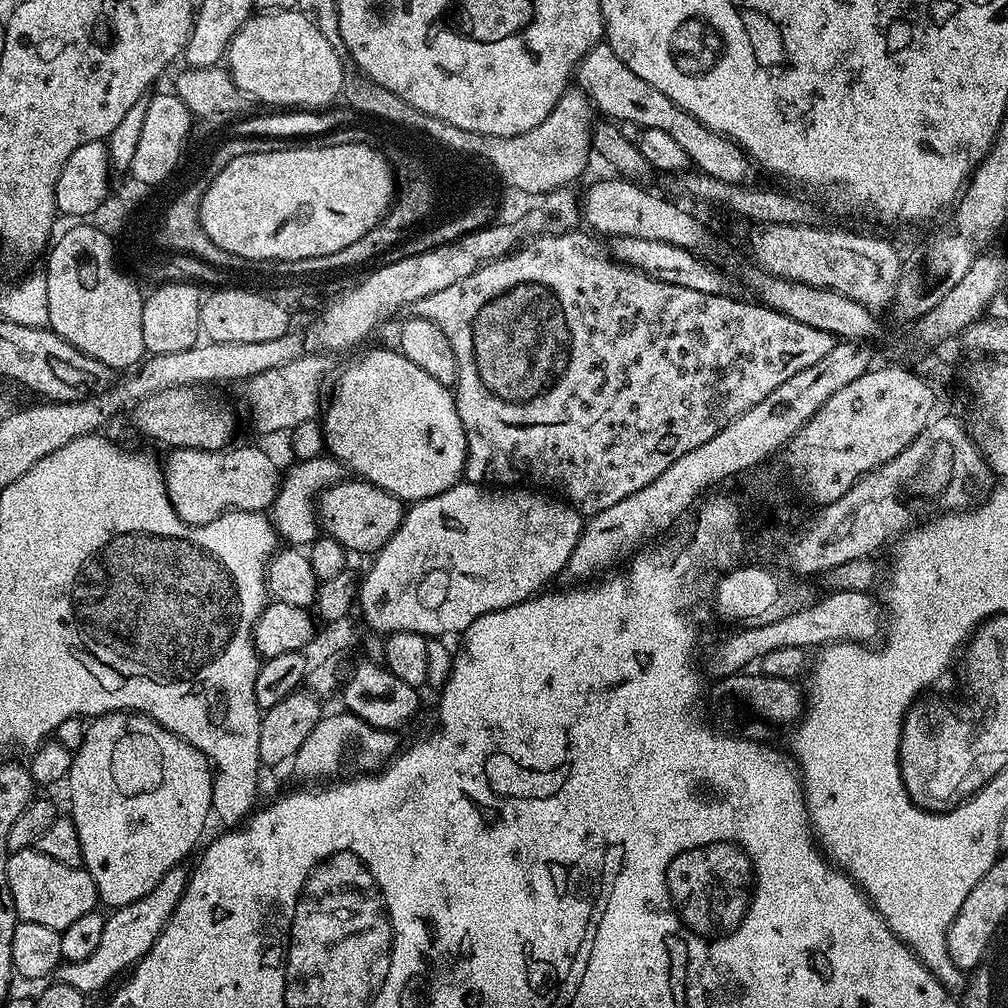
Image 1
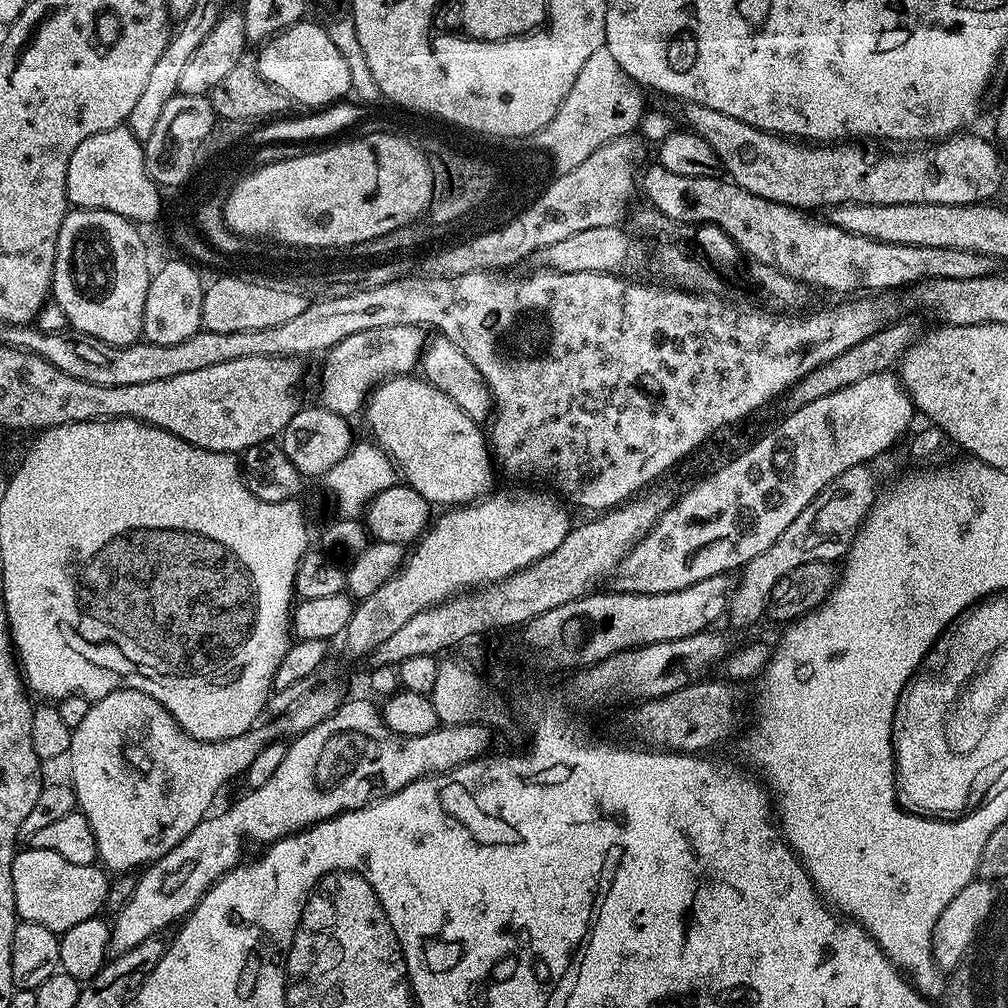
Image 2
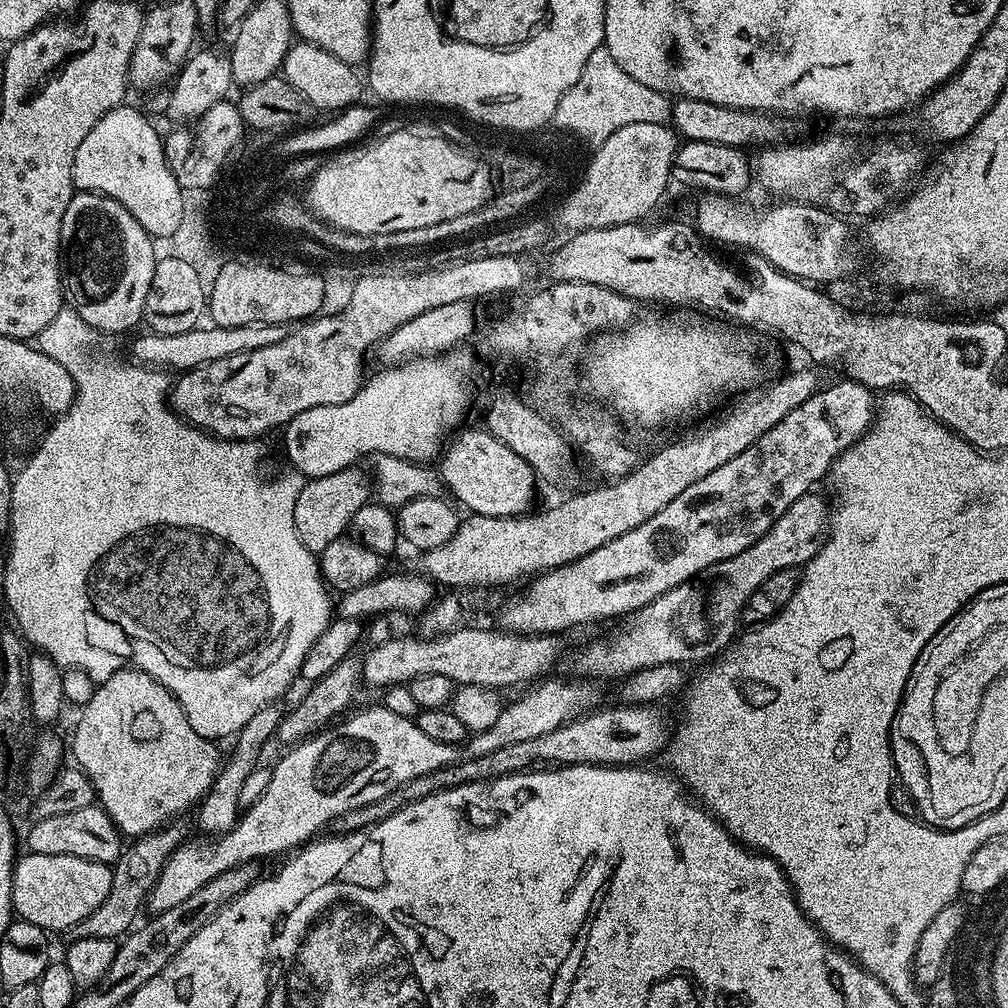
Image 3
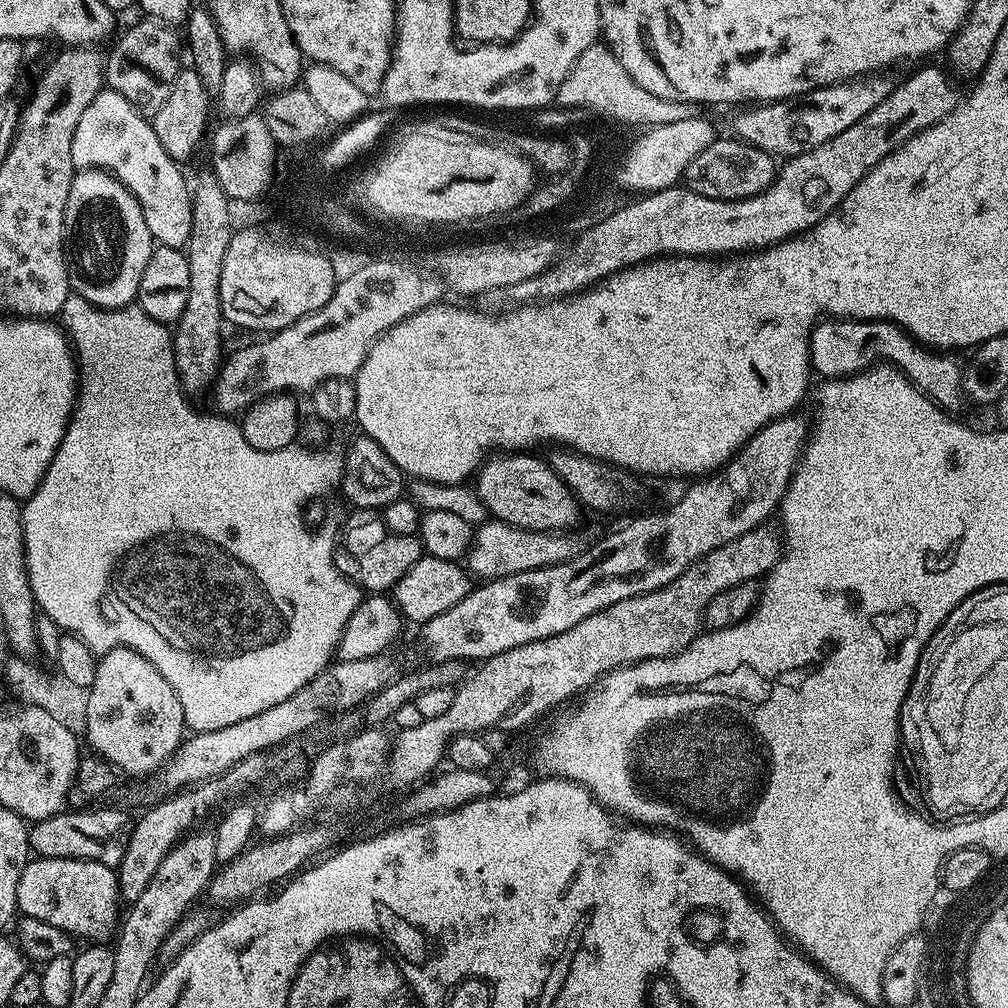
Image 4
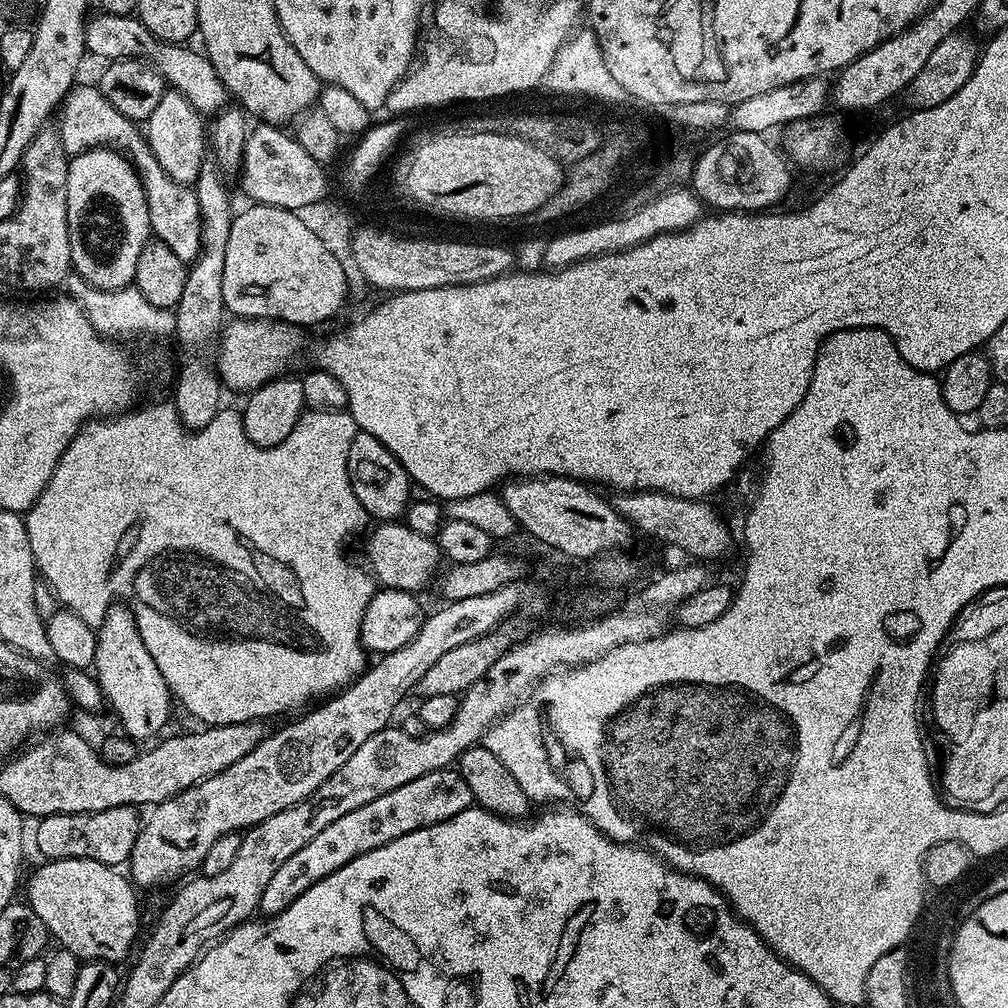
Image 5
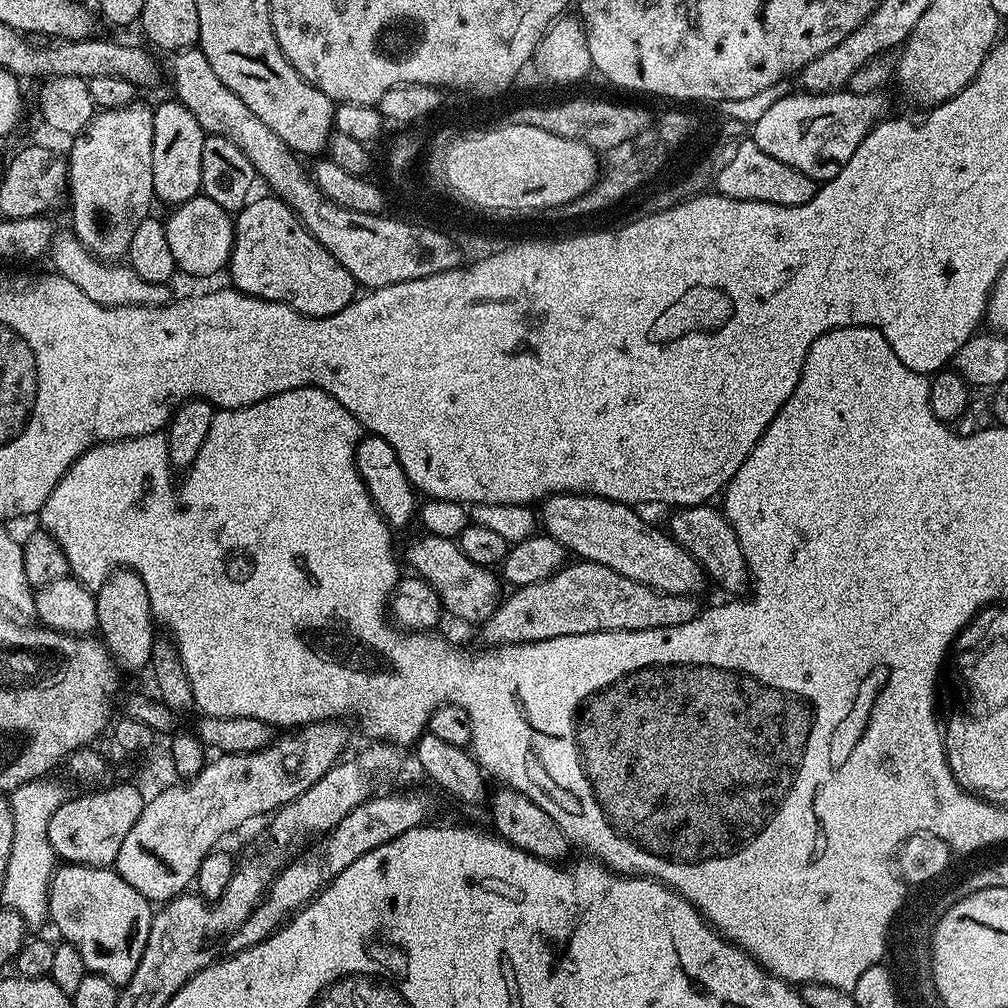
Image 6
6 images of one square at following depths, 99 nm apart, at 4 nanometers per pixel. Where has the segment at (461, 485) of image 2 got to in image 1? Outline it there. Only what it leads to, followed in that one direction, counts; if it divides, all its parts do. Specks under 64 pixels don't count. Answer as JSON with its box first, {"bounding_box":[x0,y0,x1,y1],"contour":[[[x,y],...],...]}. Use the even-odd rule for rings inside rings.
{"bounding_box":[322,348,468,502],"contour":[[[372,348],[365,356],[360,356],[344,373],[335,377],[336,385],[332,388],[332,401],[327,401],[326,407],[322,412],[322,429],[323,443],[326,445],[327,451],[339,460],[345,469],[352,468],[357,477],[361,480],[368,480],[374,486],[378,486],[382,490],[386,490],[390,494],[394,494],[400,500],[405,502],[415,502],[417,500],[425,500],[434,494],[442,494],[446,490],[450,490],[455,484],[461,483],[464,475],[464,463],[468,457],[468,447],[466,446],[466,434],[462,430],[462,418],[458,418],[458,410],[456,409],[456,398],[453,389],[447,384],[430,378],[430,374],[426,374],[426,370],[421,370],[419,366],[414,366],[414,362],[410,362],[410,358],[403,356],[399,350],[392,352],[388,348]]]}

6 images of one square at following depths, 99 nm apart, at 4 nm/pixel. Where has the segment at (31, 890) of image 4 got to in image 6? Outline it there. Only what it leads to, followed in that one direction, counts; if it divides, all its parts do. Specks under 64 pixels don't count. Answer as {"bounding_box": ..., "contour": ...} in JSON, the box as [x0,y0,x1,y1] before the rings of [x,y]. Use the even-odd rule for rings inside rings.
{"bounding_box":[48,863,154,986],"contour":[[[65,863],[57,867],[48,892],[48,920],[60,931],[59,939],[74,945],[82,954],[85,969],[117,986],[130,982],[138,962],[142,962],[146,938],[150,938],[154,908],[149,900],[112,868],[91,868],[85,864]]]}

